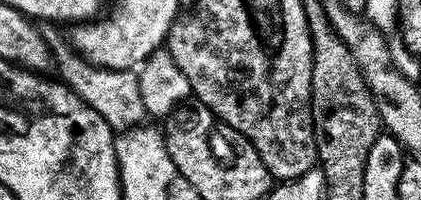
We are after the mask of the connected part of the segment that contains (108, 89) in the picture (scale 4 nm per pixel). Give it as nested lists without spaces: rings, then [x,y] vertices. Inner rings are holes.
[[[42,21],[39,29],[46,45],[49,46],[55,70],[60,81],[74,90],[75,93],[101,118],[105,118],[107,125],[112,130],[126,130],[142,125],[145,120],[143,103],[141,102],[141,90],[139,89],[139,78],[131,70],[113,70],[112,68],[98,68],[91,64],[73,47],[70,39],[61,34],[58,25],[50,21]]]

